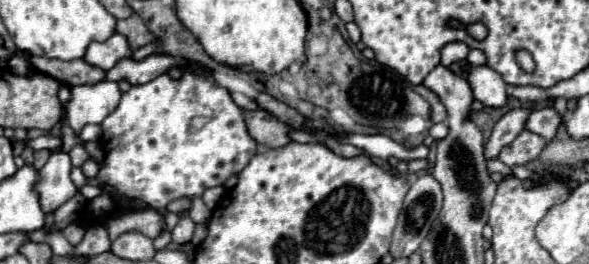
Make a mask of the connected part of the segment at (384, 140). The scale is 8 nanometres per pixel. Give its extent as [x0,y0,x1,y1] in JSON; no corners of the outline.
[341,134,429,160]

